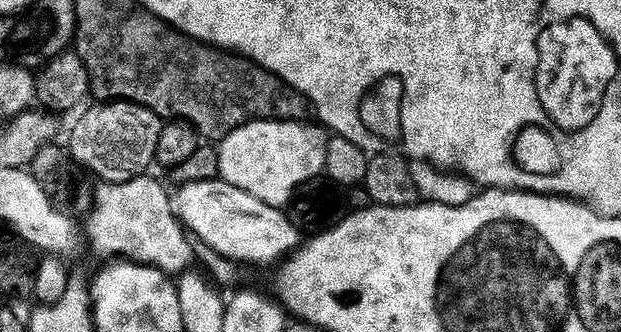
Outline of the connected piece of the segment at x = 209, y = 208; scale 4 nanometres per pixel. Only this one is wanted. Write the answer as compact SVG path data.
M219 178L186 182L175 190L177 220L199 243L210 246L230 261L275 265L301 243L301 233L290 222L287 211L262 202L262 198L254 198L254 194L246 194L246 190L238 190L238 186L230 186L230 182Z

